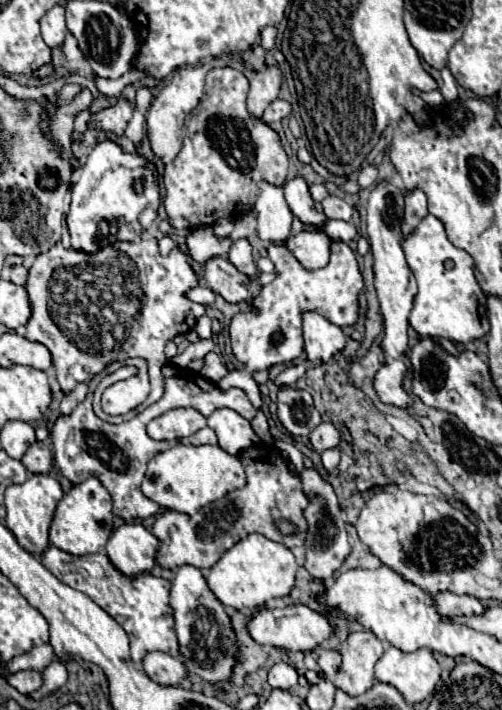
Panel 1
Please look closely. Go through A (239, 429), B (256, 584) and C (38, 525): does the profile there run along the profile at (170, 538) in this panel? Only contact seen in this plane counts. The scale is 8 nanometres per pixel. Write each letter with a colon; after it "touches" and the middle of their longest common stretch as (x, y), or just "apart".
A: touches (247, 448)
B: touches (227, 550)
C: apart

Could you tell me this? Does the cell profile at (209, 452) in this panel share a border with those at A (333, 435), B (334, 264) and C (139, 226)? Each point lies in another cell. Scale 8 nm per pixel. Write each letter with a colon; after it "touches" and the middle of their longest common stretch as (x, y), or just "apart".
A: apart
B: apart
C: apart

